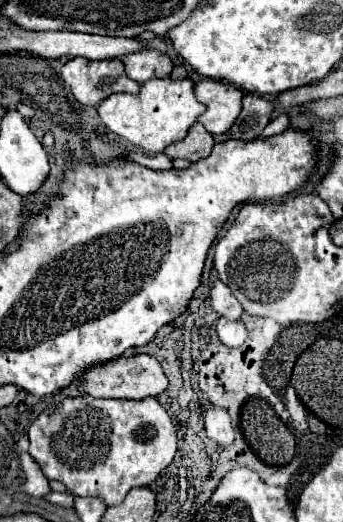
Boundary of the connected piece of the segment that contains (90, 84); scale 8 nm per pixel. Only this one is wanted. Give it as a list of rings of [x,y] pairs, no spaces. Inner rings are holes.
[[[74,57],[62,67],[62,79],[82,105],[98,105],[112,93],[136,95],[140,91],[140,85],[126,75],[120,59],[90,61]]]

